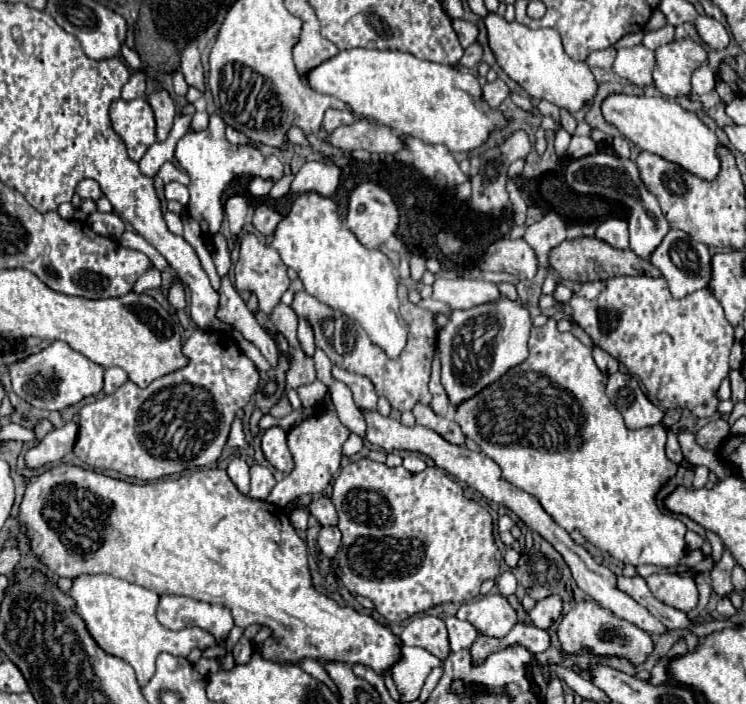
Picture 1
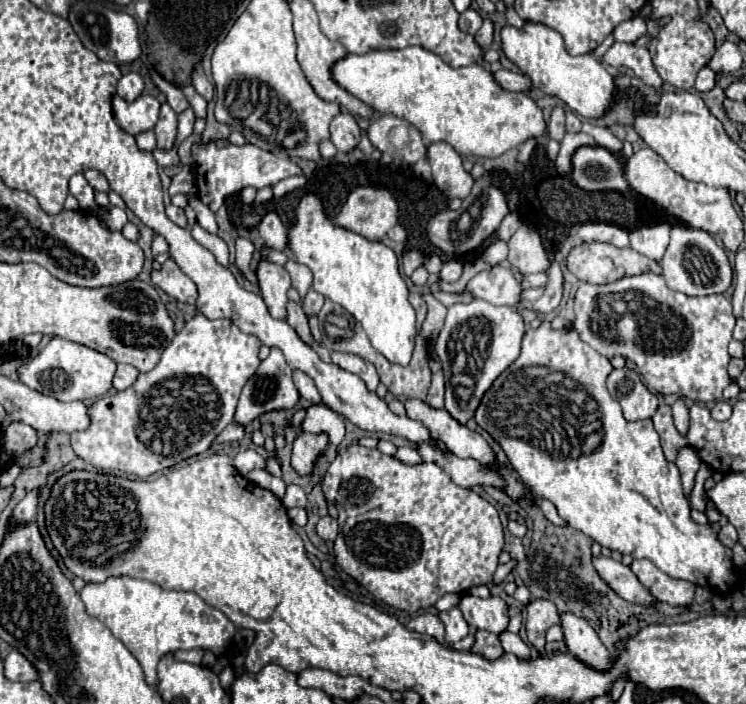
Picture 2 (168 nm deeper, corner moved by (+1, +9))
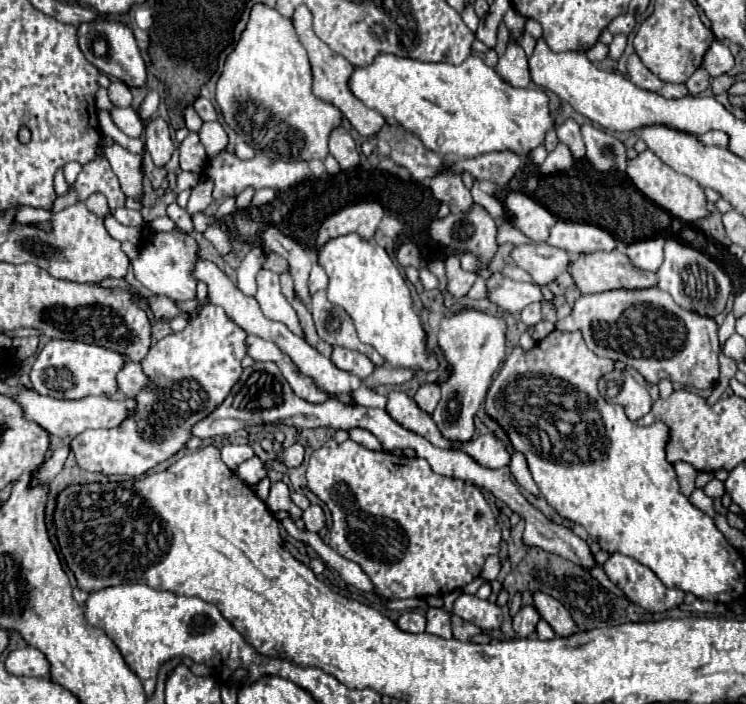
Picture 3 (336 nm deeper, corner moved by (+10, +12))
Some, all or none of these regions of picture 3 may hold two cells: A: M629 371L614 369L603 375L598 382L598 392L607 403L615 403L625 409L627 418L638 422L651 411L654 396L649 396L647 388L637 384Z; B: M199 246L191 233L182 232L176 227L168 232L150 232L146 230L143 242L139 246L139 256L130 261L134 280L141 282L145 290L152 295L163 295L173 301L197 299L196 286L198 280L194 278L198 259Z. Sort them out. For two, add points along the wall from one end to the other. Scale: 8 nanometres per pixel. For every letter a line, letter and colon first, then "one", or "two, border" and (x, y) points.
A: one
B: one

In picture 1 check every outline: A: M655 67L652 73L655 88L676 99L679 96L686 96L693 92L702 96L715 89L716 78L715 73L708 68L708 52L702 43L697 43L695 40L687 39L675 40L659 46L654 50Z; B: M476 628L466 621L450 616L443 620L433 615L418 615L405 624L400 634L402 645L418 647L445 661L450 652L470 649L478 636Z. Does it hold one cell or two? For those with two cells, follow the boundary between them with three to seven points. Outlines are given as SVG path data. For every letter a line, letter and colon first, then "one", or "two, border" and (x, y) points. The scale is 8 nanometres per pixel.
A: two, border (707, 65), (700, 66), (691, 75), (692, 91)
B: two, border (444, 620), (447, 636), (450, 651)

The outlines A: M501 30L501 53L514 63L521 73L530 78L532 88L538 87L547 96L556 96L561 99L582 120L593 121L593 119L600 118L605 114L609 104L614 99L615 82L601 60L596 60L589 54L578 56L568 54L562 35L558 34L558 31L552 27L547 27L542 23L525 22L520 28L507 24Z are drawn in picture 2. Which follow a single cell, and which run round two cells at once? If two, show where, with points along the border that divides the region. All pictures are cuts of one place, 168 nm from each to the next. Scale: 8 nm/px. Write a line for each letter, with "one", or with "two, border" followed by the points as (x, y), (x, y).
A: one

